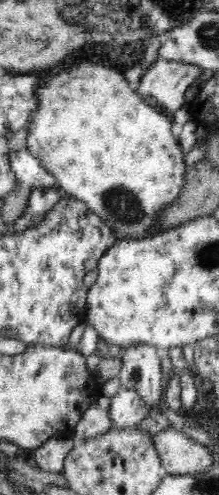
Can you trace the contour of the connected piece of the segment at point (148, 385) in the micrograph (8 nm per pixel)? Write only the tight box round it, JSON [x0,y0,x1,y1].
[117,346,163,412]

